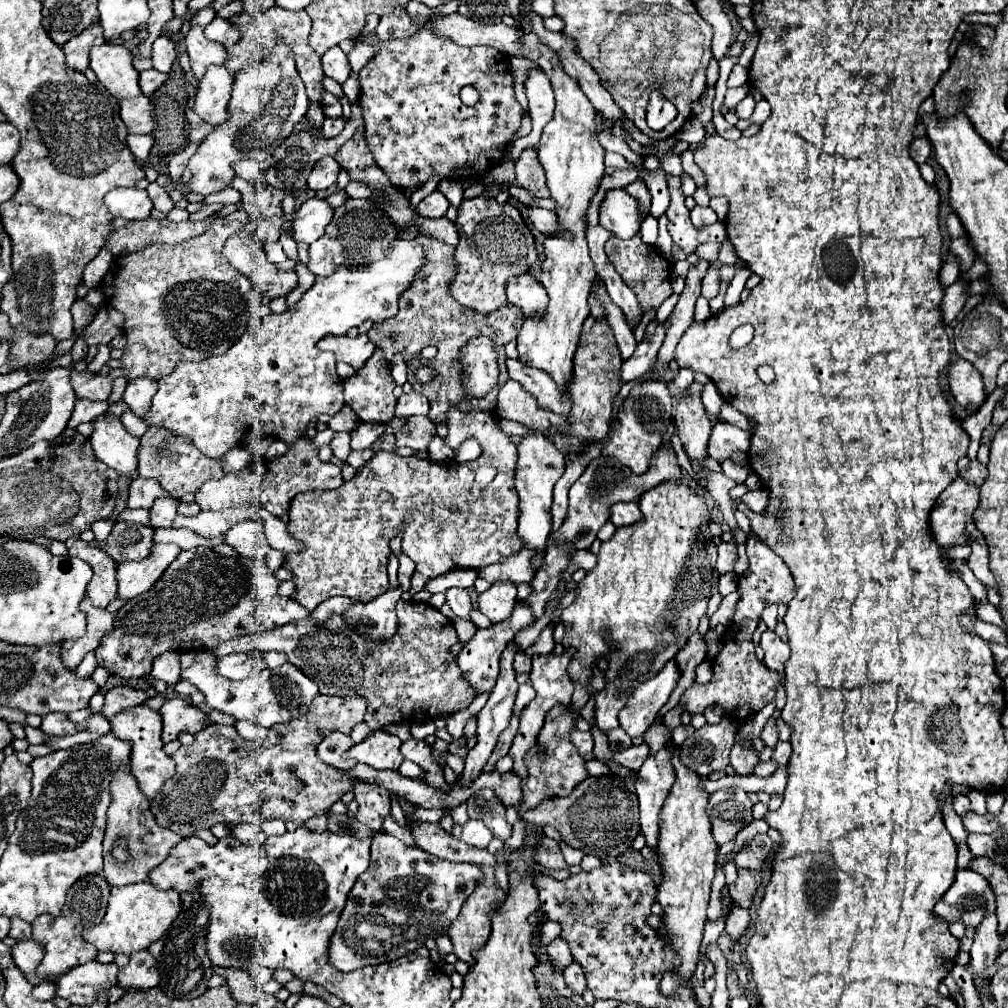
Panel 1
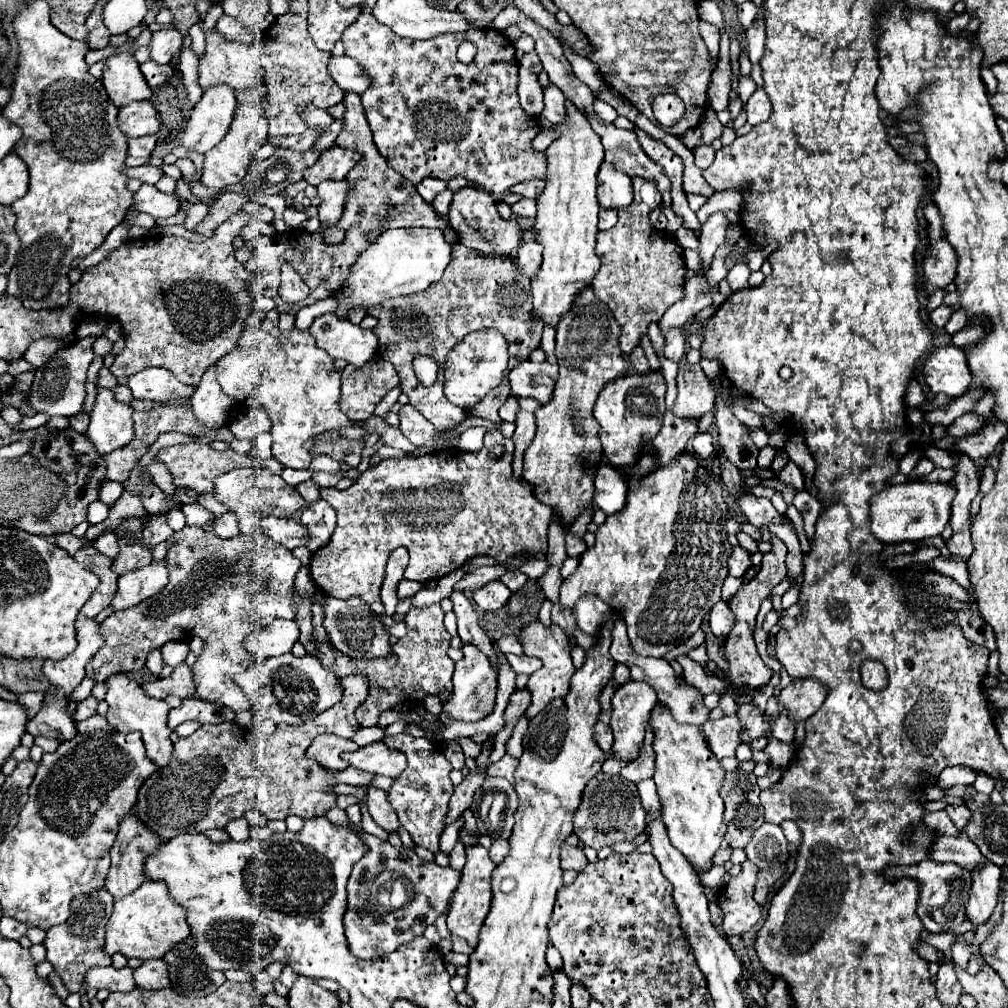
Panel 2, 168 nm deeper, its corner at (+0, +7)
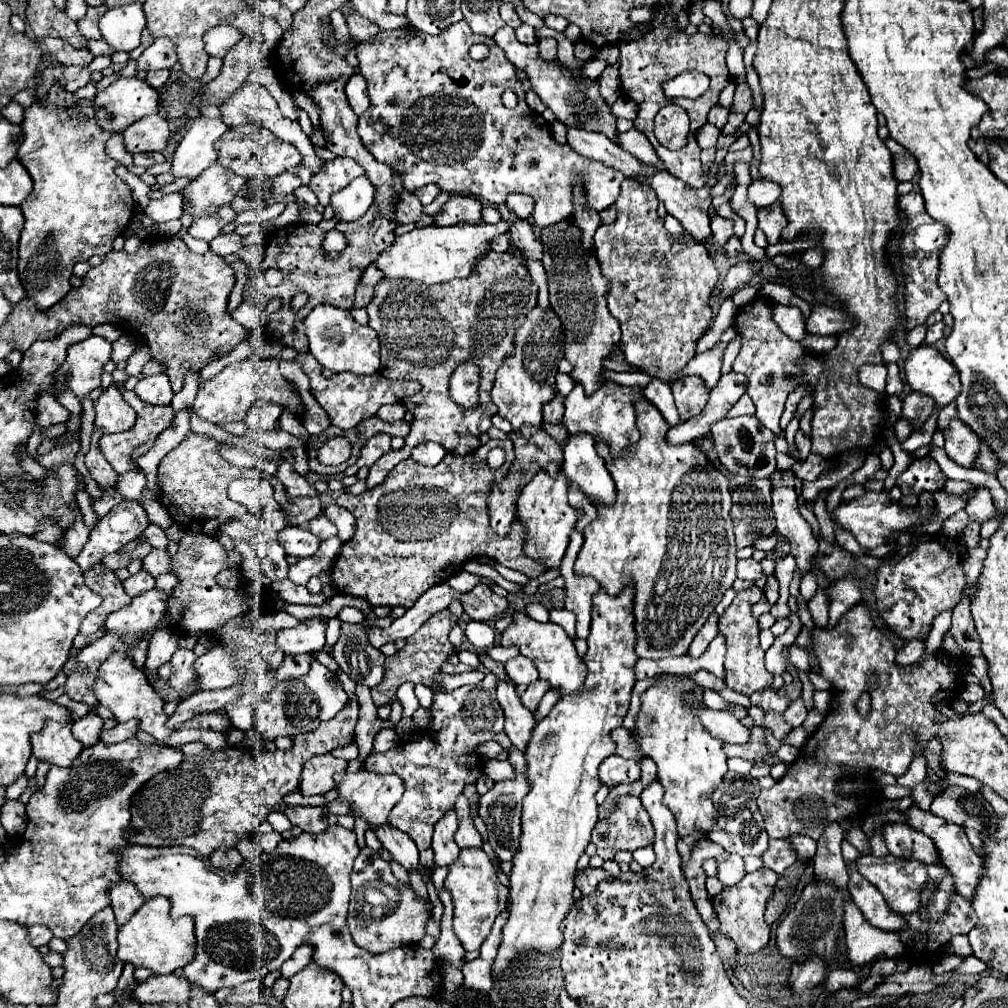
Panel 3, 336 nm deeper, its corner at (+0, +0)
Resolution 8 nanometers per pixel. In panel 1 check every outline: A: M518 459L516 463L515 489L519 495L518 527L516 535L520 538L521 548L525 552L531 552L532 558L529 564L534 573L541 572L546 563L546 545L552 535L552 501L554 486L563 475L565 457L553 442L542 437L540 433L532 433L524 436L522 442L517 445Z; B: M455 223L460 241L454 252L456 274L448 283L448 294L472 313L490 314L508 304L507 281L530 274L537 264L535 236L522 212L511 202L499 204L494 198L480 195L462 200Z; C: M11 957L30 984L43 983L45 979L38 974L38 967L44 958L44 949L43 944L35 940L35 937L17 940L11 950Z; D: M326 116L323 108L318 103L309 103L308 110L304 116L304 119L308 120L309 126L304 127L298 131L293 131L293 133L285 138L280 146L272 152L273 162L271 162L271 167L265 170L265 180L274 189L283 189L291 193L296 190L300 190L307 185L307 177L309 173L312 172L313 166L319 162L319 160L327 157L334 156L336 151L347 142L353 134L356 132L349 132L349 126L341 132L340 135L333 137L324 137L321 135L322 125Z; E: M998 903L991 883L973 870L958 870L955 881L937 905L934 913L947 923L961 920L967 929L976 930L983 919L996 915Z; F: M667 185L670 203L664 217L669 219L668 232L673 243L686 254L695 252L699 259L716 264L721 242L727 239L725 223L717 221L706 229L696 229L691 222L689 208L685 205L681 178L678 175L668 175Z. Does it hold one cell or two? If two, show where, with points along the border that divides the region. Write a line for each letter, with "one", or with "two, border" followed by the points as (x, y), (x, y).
A: one
B: one
C: one
D: one
E: one
F: two, border (720, 243), (715, 240), (703, 241), (694, 251)

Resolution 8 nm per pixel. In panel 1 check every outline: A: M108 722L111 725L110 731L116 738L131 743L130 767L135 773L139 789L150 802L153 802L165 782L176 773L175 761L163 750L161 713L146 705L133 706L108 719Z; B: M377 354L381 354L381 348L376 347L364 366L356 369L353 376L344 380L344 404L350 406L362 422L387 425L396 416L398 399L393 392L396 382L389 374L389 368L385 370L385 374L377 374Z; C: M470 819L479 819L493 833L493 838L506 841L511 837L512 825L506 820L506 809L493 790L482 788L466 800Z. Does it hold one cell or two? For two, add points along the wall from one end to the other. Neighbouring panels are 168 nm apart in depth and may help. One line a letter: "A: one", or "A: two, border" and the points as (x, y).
A: one
B: one
C: one

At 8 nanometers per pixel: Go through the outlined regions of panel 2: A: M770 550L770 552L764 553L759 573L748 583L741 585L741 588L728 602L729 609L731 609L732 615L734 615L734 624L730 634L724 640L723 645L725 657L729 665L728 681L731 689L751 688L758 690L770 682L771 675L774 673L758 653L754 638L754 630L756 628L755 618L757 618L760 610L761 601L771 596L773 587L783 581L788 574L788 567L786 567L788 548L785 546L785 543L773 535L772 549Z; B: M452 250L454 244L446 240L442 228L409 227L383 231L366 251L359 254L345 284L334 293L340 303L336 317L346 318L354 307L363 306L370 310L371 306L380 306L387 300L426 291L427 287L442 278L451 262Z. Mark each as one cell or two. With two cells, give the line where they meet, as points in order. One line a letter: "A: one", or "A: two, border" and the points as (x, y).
A: one
B: one

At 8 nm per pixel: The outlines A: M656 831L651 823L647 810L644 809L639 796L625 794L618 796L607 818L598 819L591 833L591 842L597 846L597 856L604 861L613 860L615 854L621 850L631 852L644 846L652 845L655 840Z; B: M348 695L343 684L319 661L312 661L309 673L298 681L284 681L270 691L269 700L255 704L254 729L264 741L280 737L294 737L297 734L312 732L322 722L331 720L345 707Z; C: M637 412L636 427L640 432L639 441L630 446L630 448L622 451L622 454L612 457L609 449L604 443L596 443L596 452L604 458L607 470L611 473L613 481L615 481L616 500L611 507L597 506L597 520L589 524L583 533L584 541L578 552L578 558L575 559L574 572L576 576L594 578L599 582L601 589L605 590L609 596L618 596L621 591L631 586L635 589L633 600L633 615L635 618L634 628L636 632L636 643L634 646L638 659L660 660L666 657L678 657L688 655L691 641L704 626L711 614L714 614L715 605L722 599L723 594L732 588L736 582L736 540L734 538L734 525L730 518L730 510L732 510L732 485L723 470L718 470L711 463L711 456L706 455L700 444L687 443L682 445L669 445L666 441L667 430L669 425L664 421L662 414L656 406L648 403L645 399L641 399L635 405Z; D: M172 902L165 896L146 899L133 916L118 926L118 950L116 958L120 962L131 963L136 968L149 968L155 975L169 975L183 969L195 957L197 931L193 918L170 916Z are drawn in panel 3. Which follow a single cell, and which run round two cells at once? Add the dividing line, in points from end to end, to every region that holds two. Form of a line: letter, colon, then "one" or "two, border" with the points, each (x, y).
A: one
B: one
C: one
D: one

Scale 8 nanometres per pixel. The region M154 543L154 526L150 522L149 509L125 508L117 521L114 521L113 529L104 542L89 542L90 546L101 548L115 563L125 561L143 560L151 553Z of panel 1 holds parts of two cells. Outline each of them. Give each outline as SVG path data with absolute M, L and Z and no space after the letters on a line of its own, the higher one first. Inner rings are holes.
M125 508L123 512L121 512L119 519L129 523L142 524L142 526L154 528L153 524L150 522L149 509Z
M118 519L104 542L89 542L101 548L115 563L143 560L151 553L154 543L154 528Z

